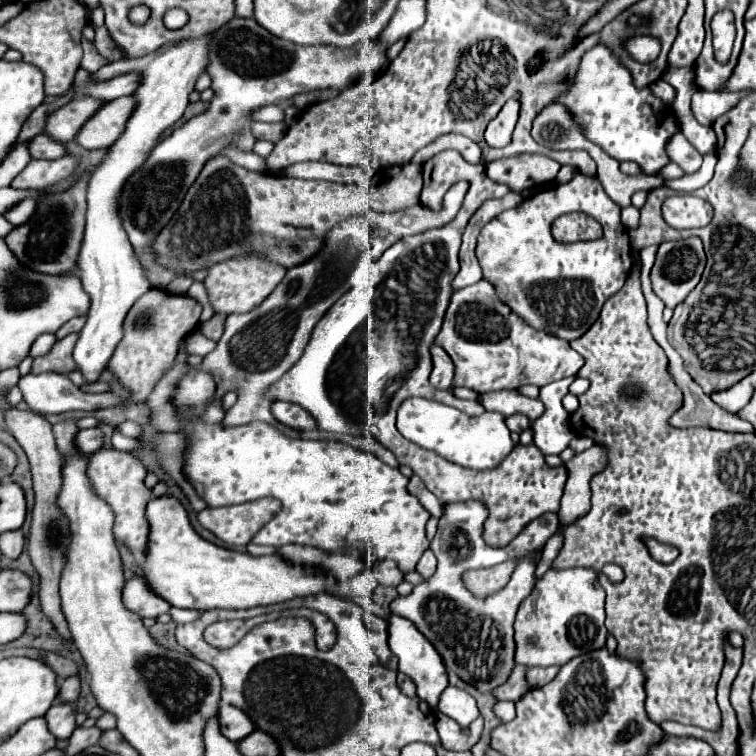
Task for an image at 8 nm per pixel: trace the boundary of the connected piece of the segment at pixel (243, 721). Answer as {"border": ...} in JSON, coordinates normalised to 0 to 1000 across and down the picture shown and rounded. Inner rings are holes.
{"border":[[[294,931],[288,939],[288,947],[291,947],[294,971],[307,981],[317,981],[331,968],[336,968],[336,955],[317,937],[310,937],[304,931]]]}

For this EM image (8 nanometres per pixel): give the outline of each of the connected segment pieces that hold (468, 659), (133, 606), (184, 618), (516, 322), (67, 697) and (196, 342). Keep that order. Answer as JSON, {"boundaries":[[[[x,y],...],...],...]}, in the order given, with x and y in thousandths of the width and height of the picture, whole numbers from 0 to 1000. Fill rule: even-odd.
{"boundaries":[[[[635,661],[591,665],[586,668],[579,709],[582,714],[569,717],[569,728],[579,741],[579,751],[574,762],[548,775],[540,788],[526,788],[516,796],[516,807],[526,815],[540,817],[548,828],[571,849],[579,865],[587,873],[590,884],[598,884],[614,902],[635,910],[635,915],[651,918],[653,910],[669,905],[680,884],[680,815],[693,791],[701,788],[709,772],[709,746],[690,741],[706,730],[714,730],[725,712],[738,701],[738,680],[717,680],[704,688],[672,722],[653,725],[646,722],[638,712],[638,698],[646,685],[646,672]],[[622,693],[627,693],[627,704],[622,704]],[[669,741],[688,741],[683,754],[675,762],[675,770],[643,788],[627,788],[611,770],[611,759],[616,754],[630,751],[651,751]],[[614,804],[614,807],[611,807]],[[606,828],[606,831],[603,831]]],[[[177,762],[175,767],[167,770],[161,791],[164,791],[167,804],[180,810],[188,817],[206,817],[228,804],[217,791],[212,791],[196,775],[196,770],[188,762]]],[[[228,804],[225,812],[228,812],[228,820],[233,825],[246,825],[246,823],[254,823],[254,820],[259,820],[265,815],[262,807],[238,807],[238,804]]],[[[635,370],[624,378],[603,384],[598,389],[595,405],[587,418],[585,437],[574,452],[582,455],[601,479],[601,487],[603,487],[601,511],[616,511],[632,521],[653,519],[653,516],[683,516],[693,508],[706,508],[706,511],[717,513],[733,503],[759,497],[767,489],[767,484],[772,481],[772,474],[762,463],[757,463],[749,450],[738,450],[730,442],[722,442],[717,437],[706,437],[704,431],[698,431],[685,415],[680,415],[659,394],[653,378],[643,370]]],[[[98,892],[98,894],[90,894],[90,897],[79,905],[77,926],[82,926],[82,929],[101,929],[103,921],[106,921],[106,894]]],[[[265,438],[258,439],[259,443],[253,443],[246,450],[249,468],[259,468],[259,471],[272,471],[283,463],[286,454],[274,448]]]]}

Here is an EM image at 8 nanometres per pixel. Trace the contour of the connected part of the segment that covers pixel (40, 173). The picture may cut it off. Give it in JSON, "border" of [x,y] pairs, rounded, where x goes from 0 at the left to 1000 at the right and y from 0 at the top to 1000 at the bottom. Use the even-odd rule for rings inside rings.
{"border":[[[87,205],[74,212],[42,212],[19,238],[16,249],[45,249],[45,251],[63,251],[66,246],[82,241],[85,235],[95,233],[103,222],[106,212]]]}

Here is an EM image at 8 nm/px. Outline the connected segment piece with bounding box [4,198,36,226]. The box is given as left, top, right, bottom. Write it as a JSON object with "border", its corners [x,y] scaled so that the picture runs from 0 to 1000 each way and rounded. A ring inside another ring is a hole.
{"border":[[[37,262],[37,265],[29,265],[26,270],[21,270],[13,280],[8,280],[8,291],[16,294],[19,299],[24,296],[34,296],[34,291],[40,291],[40,286],[45,283],[45,275],[48,275],[48,265]]]}

